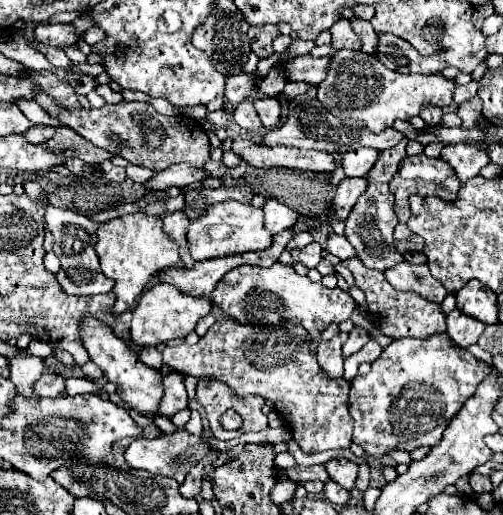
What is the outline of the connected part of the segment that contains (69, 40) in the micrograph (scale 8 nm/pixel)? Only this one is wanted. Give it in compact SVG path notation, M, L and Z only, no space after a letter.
M57 23L57 25L41 25L35 29L35 39L45 45L69 47L77 45L77 35L73 23Z

